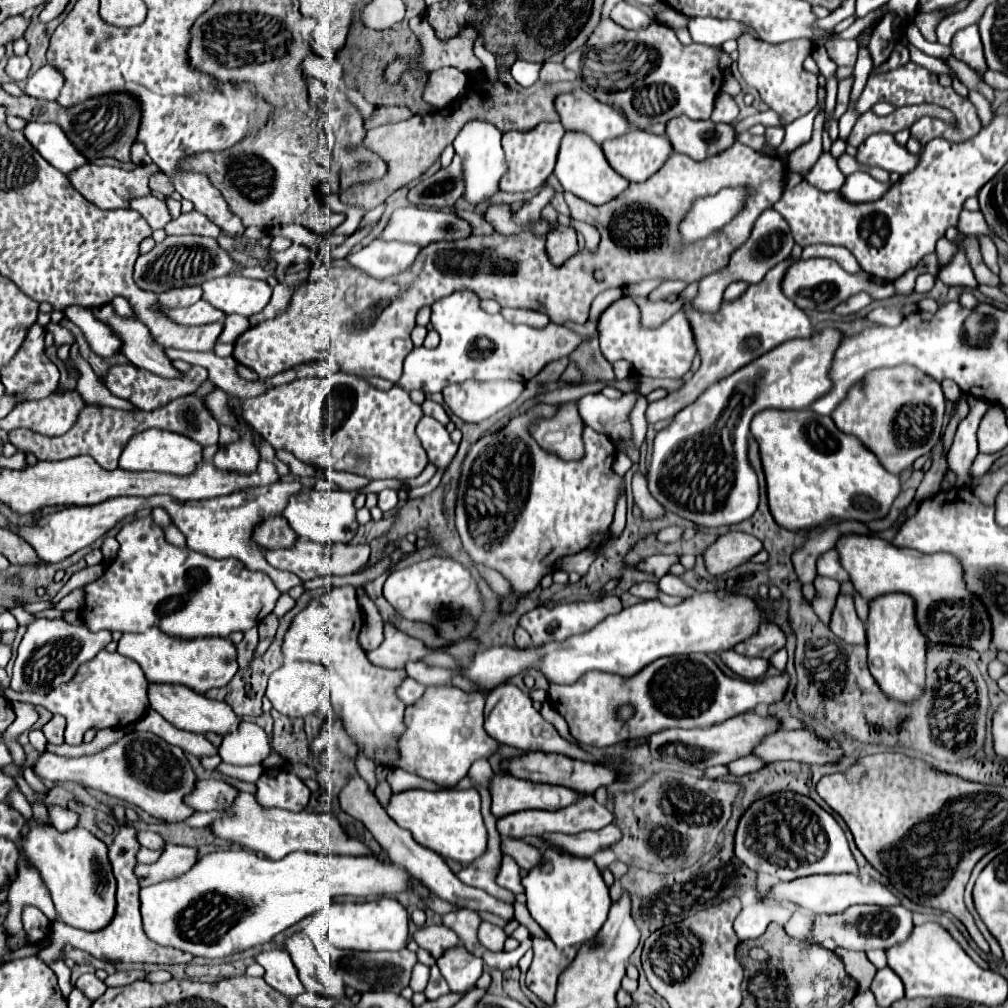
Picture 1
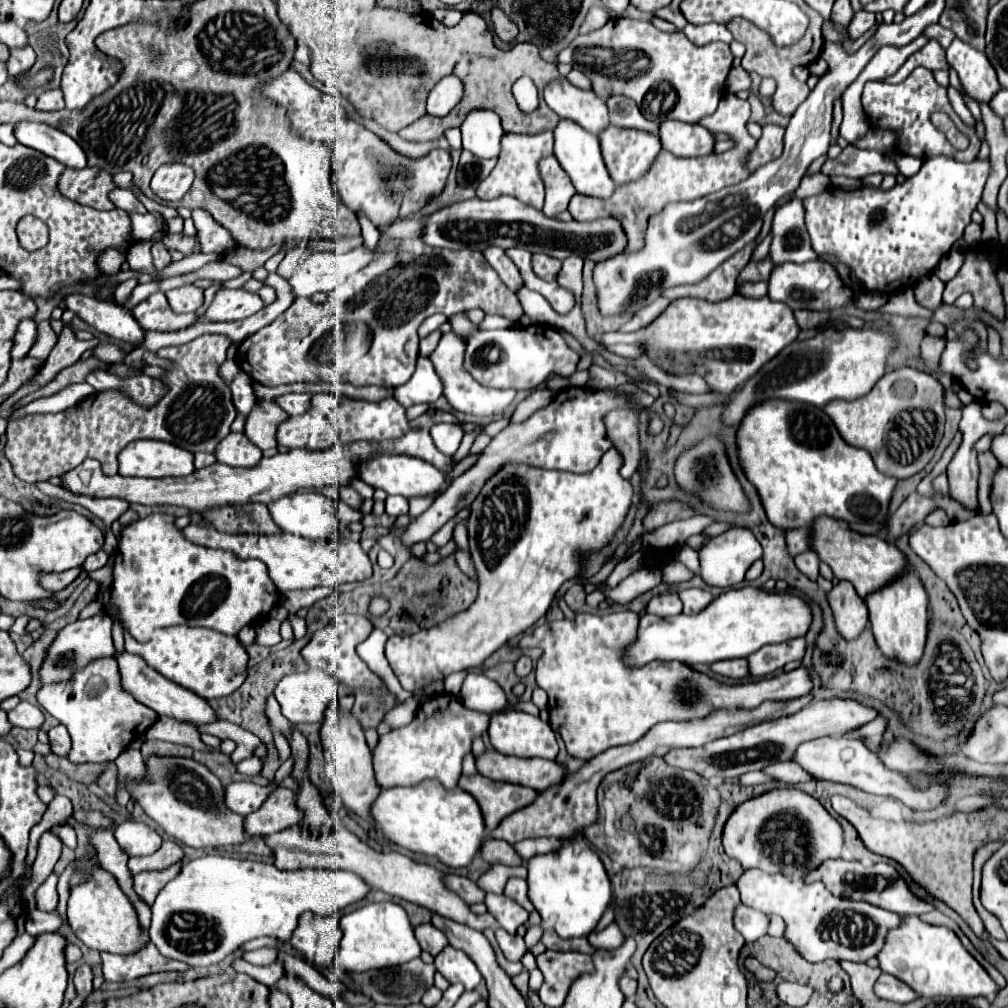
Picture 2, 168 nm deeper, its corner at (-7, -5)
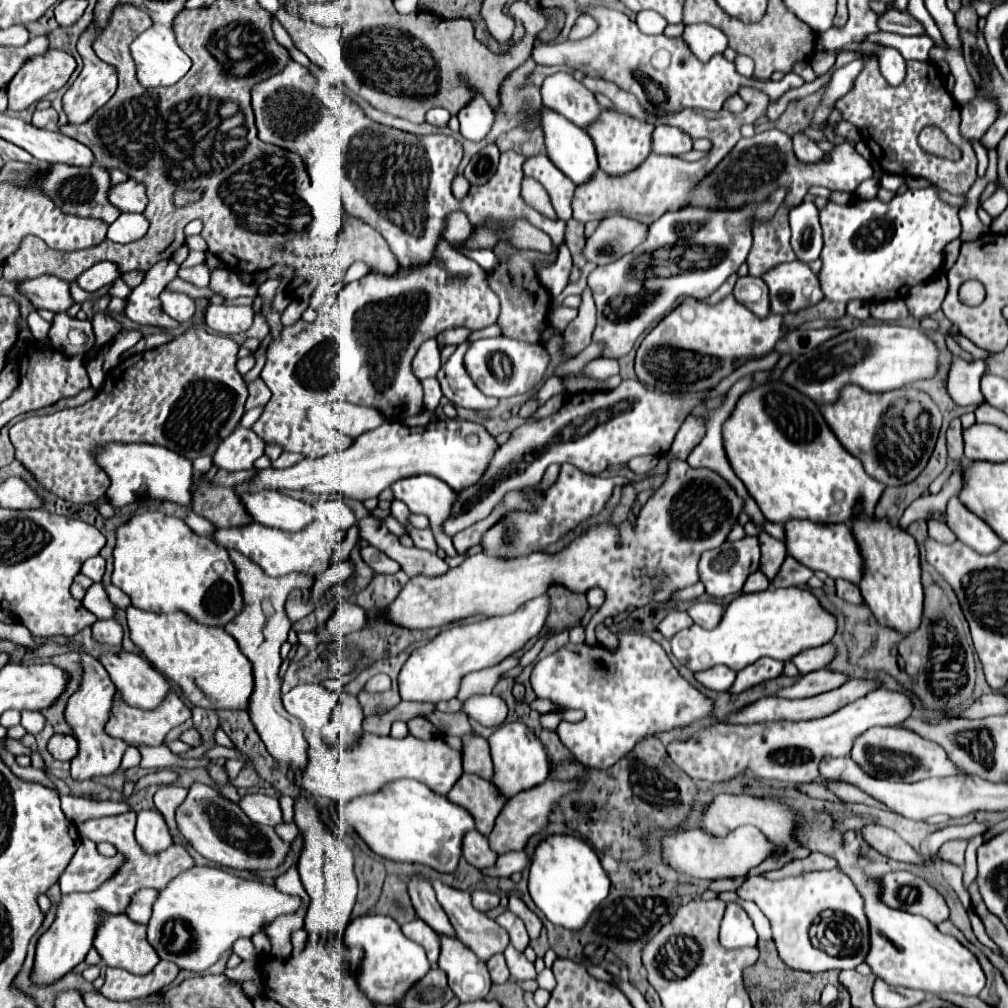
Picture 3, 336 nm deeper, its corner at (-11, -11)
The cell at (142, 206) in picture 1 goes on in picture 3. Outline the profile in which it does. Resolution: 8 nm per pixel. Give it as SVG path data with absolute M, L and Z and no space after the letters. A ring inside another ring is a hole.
M127 180L123 184L111 186L109 190L109 202L119 208L121 212L137 212L141 214L147 206L147 196L143 184L135 180Z

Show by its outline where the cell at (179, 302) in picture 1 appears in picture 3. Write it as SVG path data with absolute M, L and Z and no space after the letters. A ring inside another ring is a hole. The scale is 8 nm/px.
M165 290L165 292L161 292L161 302L163 302L163 310L181 324L191 320L195 314L195 300L189 298L187 294Z

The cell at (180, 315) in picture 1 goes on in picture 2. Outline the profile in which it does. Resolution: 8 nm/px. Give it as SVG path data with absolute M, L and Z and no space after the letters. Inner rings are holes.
M153 292L147 300L133 308L133 318L143 326L143 330L173 332L187 328L197 322L195 314L175 314L163 292Z

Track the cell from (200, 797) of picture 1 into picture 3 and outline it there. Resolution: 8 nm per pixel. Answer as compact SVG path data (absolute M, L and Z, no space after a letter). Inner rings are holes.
M245 794L239 800L239 808L259 824L275 826L281 820L281 808L277 798L265 796L265 794Z

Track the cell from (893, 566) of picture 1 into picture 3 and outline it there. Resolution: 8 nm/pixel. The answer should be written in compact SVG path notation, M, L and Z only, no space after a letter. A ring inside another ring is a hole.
M789 520L785 524L785 532L787 532L787 552L801 564L809 566L815 572L823 570L833 580L843 578L853 584L861 582L865 562L859 544L853 536L853 530L847 524L817 524L811 520Z

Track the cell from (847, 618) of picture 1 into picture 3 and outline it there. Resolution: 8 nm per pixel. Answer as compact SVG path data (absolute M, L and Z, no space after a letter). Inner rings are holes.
M837 580L837 596L843 598L843 600L847 600L849 604L855 604L855 606L863 604L859 586L855 586L855 584L847 582L847 580Z

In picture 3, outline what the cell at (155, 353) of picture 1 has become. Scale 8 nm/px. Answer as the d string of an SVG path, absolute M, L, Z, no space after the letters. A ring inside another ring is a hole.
M49 274L33 280L23 280L21 292L33 302L33 306L51 312L65 312L75 304L69 292L69 282Z

